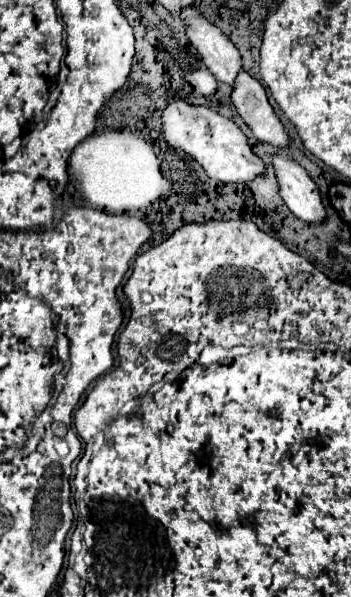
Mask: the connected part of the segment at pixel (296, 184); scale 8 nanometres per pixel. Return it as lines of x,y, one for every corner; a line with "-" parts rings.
273,156
271,164
275,168
281,198
287,208
307,224
321,224
327,218
327,212
321,202
319,188
307,170
285,156

